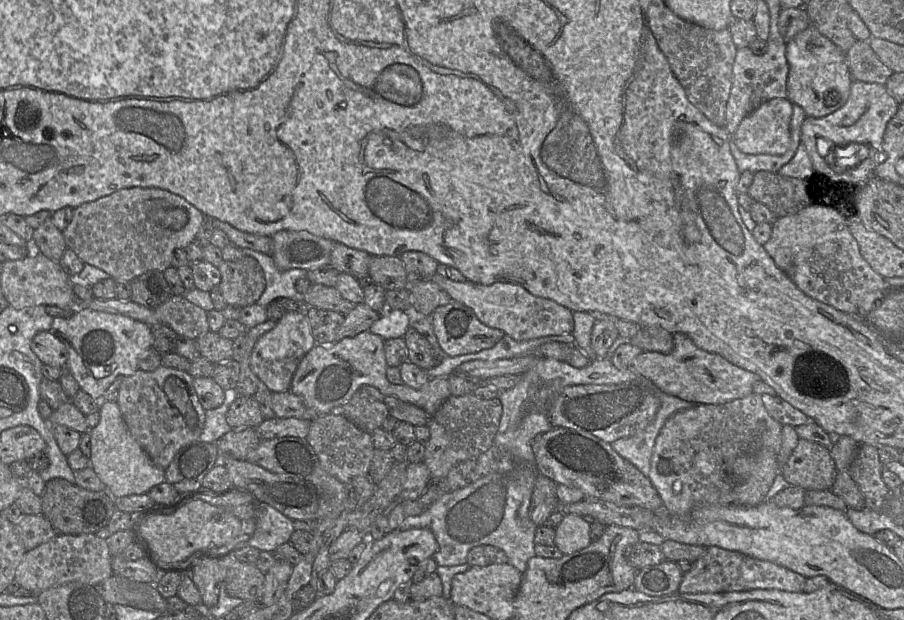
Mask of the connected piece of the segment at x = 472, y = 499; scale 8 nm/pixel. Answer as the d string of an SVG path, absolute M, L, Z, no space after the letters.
M488 474L443 495L422 514L405 518L398 530L430 529L438 543L438 549L431 558L438 566L465 564L470 549L479 545L493 545L503 550L508 563L523 573L529 559L536 556L534 537L538 526L529 516L533 489L534 486L527 488L505 474Z

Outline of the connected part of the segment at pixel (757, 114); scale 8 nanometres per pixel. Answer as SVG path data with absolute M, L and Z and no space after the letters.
M787 97L766 101L741 121L732 140L745 154L783 155L791 144L792 114Z

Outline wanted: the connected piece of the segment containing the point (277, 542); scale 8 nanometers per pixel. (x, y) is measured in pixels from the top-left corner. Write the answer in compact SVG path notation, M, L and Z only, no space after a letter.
M256 502L256 529L249 540L238 543L236 549L252 546L260 551L274 552L280 545L288 543L295 531L293 520L264 502Z

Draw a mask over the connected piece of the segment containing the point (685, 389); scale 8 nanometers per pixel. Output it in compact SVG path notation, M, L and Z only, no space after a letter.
M681 332L673 334L673 344L673 350L669 354L641 352L633 359L630 368L666 394L703 404L722 404L743 398L753 392L754 383L760 379L757 374L730 363L722 356L698 348Z

